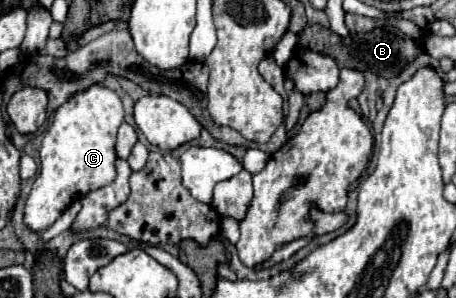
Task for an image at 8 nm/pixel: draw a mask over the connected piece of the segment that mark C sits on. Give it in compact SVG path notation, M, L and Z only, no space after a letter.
M93 85L93 89L77 93L77 97L71 97L65 105L61 105L61 109L55 111L53 123L41 145L41 173L33 181L23 213L27 229L43 233L73 201L115 179L115 137L121 123L121 99L115 91L103 85Z

